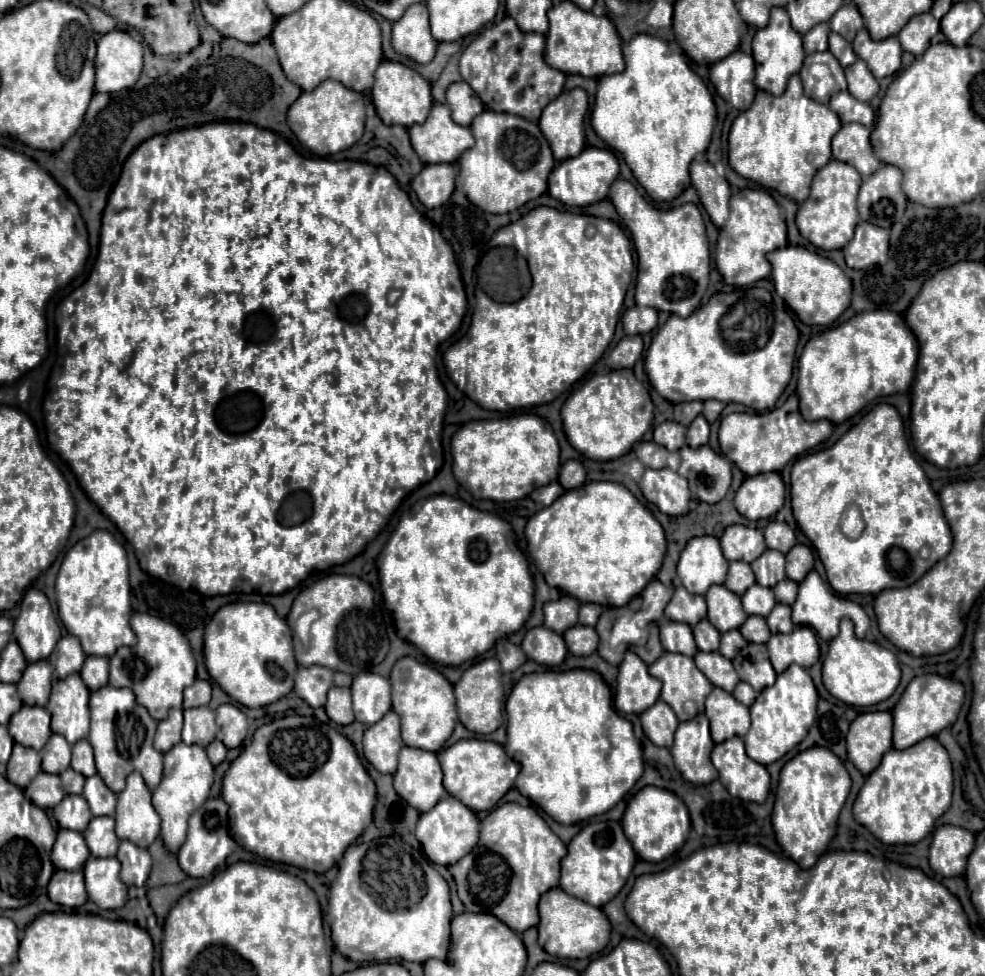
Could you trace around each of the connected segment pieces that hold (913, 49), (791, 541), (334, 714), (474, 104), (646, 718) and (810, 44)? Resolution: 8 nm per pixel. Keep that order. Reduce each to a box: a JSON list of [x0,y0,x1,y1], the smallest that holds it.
[[898,13,940,55],[764,521,796,553],[326,687,354,725],[446,81,484,125],[642,699,678,747],[802,23,828,53]]

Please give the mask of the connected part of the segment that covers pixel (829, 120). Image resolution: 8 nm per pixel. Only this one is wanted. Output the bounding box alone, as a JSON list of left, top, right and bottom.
[728,75,838,203]

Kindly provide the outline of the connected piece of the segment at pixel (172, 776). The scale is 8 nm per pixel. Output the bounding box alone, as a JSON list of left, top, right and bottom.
[152,743,214,851]

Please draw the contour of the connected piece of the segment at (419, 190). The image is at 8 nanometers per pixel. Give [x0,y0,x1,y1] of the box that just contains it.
[412,163,456,209]

